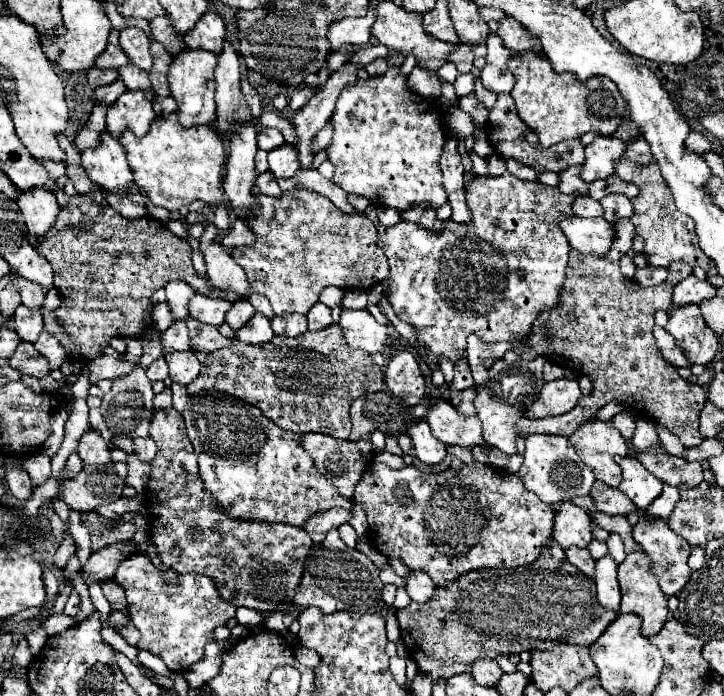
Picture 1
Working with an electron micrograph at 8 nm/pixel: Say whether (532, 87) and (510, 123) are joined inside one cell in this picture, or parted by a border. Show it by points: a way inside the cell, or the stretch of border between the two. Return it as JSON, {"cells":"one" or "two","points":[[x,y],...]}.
{"cells":"two","points":[[510,95],[514,99],[516,110],[518,111],[520,118],[527,124],[527,127],[530,127],[538,135],[540,144],[543,146]]}

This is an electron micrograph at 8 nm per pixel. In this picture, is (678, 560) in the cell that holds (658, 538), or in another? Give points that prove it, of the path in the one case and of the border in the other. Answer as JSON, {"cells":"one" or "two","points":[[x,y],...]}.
{"cells":"one","points":[[671,544]]}

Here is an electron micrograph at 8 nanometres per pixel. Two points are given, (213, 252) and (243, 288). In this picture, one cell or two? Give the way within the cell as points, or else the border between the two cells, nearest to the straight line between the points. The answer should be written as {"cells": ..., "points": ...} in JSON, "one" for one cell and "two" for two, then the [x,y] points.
{"cells":"one","points":[[224,271]]}

